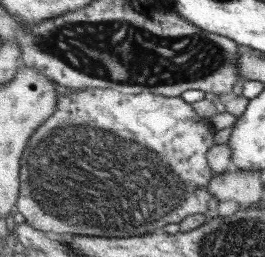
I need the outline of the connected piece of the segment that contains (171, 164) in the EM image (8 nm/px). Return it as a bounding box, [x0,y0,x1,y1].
[17,88,219,237]

